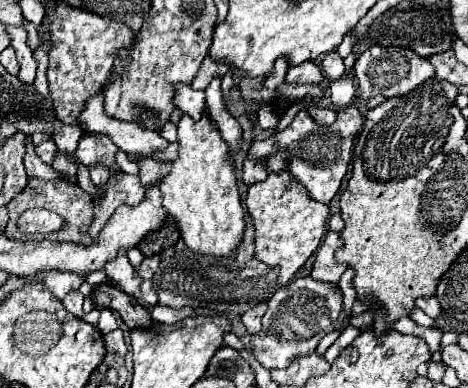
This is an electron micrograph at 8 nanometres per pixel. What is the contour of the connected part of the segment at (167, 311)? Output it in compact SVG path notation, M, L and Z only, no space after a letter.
M156 304L152 308L152 320L154 322L162 322L162 324L176 324L176 322L180 322L186 316L196 316L196 310L190 308L190 306L180 308L180 310L174 310L174 308L162 306L162 304Z

